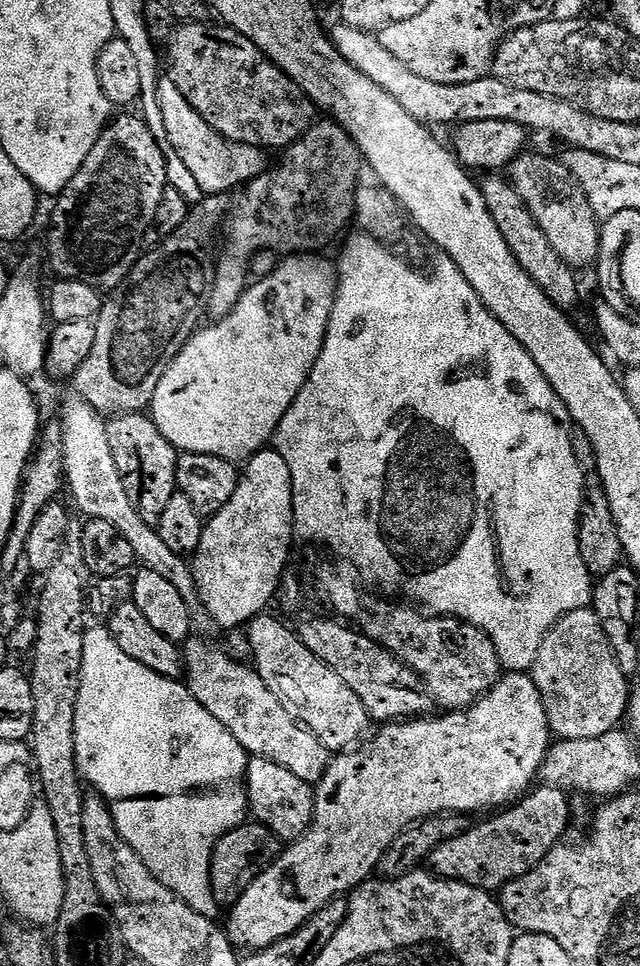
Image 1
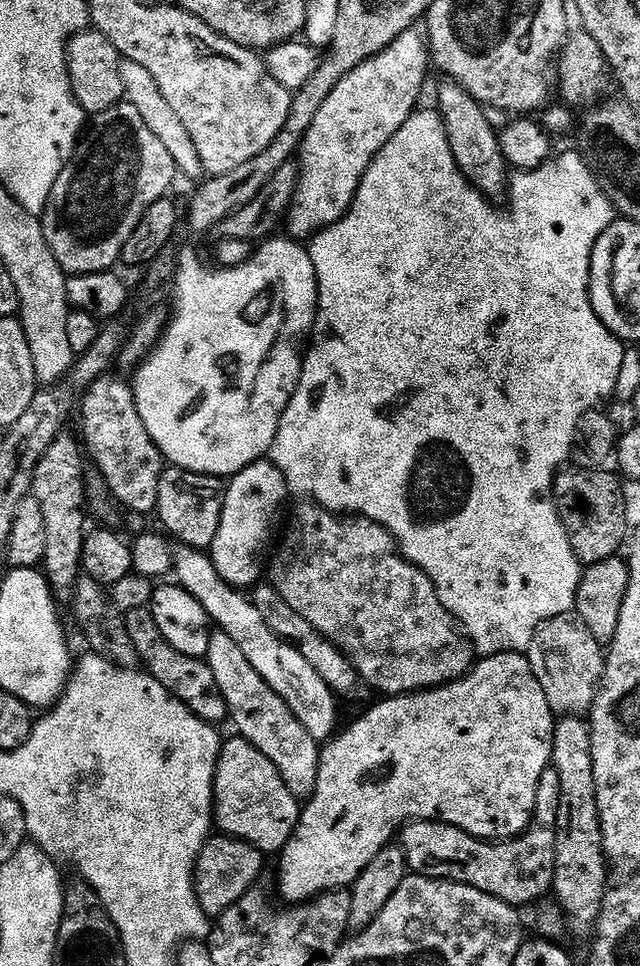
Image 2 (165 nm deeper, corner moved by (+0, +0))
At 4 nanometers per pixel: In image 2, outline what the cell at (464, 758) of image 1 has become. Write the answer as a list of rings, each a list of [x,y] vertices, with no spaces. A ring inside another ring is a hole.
[[[499,652],[496,656],[486,656],[477,659],[473,663],[471,672],[452,684],[441,684],[439,688],[429,688],[406,696],[384,698],[381,701],[381,704],[374,705],[361,720],[354,721],[344,733],[341,731],[339,734],[333,735],[323,745],[316,790],[301,811],[296,833],[292,835],[290,842],[278,856],[281,896],[279,899],[289,905],[302,904],[316,899],[323,893],[344,890],[355,884],[362,874],[362,870],[366,870],[366,866],[370,866],[370,862],[374,862],[374,858],[383,848],[387,848],[393,843],[392,840],[401,831],[405,822],[434,820],[442,824],[453,824],[455,828],[460,828],[471,836],[477,836],[479,840],[493,842],[513,840],[515,836],[522,835],[532,822],[534,798],[538,794],[538,782],[552,763],[552,743],[554,742],[557,717],[546,698],[546,690],[542,690],[542,682],[538,682],[538,678],[530,666],[527,655],[519,652]]]

